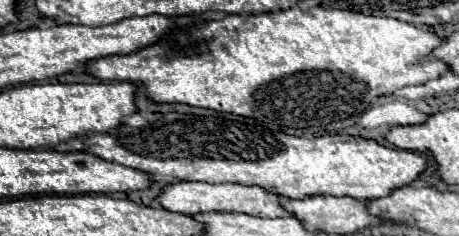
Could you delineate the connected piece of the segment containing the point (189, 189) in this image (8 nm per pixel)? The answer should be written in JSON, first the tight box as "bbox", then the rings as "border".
{"bbox":[156,182,288,218],"border":[[[174,182],[168,184],[160,190],[156,196],[162,208],[170,212],[180,212],[180,214],[194,214],[194,212],[244,212],[250,216],[260,216],[260,218],[278,218],[278,216],[288,216],[280,204],[278,196],[266,192],[264,188],[258,186],[240,186],[240,184],[206,184],[206,182]]]}

